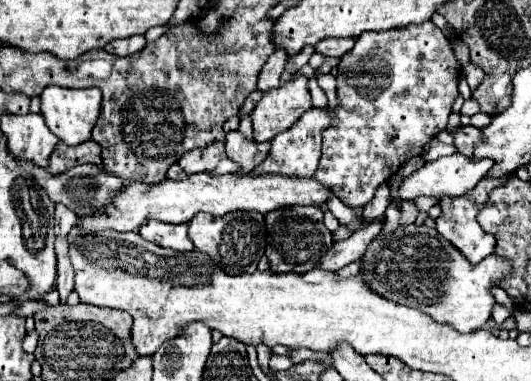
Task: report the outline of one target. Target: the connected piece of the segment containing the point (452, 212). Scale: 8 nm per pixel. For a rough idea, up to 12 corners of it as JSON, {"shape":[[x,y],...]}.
{"shape":[[486,176],[474,192],[440,200],[436,230],[472,264],[490,256],[496,238],[476,216],[508,176]]}

